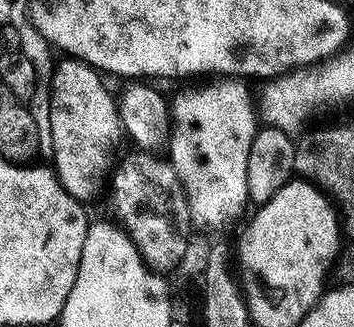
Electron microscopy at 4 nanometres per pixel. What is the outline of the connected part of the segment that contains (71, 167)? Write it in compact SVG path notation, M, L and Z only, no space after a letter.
M66 56L65 61L57 65L57 71L52 74L52 85L50 87L51 103L51 143L55 154L55 172L59 183L65 186L65 190L77 201L90 203L97 197L97 193L104 194L107 189L107 171L112 170L115 165L113 157L113 137L121 137L123 130L121 118L115 112L115 101L105 97L105 85L99 78L98 70L92 69L77 60L75 57Z

